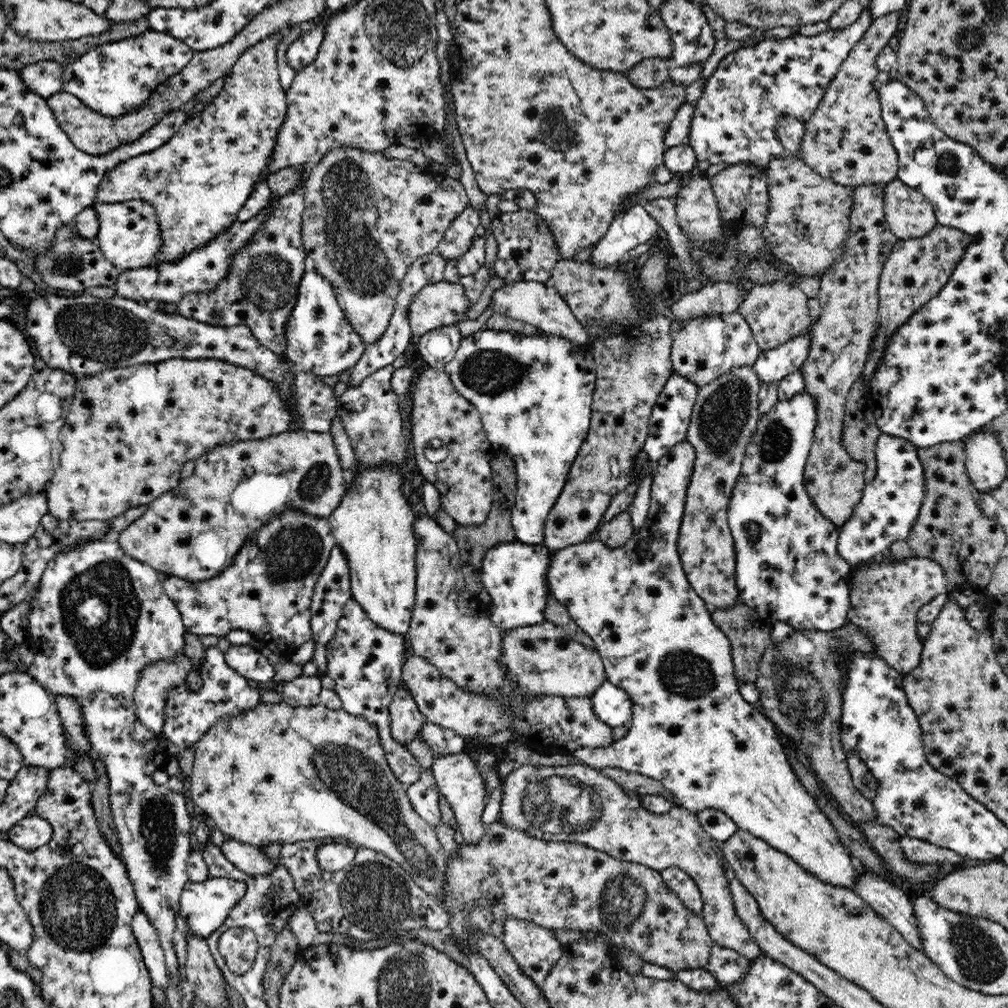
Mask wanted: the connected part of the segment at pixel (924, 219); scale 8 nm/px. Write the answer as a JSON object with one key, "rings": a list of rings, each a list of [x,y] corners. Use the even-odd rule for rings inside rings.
{"rings":[[[898,178],[884,185],[884,215],[899,240],[926,236],[938,224],[932,203]]]}

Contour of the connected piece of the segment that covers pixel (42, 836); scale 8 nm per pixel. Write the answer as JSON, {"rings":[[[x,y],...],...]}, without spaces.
{"rings":[[[28,816],[9,828],[8,840],[18,849],[34,850],[48,844],[53,836],[52,825],[44,817]]]}

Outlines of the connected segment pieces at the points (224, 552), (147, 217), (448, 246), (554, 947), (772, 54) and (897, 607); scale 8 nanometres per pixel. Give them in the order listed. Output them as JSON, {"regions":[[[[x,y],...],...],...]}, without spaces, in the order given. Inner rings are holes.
{"regions":[[[[304,429],[286,431],[265,439],[232,441],[218,445],[195,460],[193,474],[180,480],[167,496],[159,496],[146,512],[115,536],[127,556],[148,564],[158,573],[184,580],[210,580],[222,575],[238,555],[242,544],[252,540],[258,528],[274,516],[295,508],[316,517],[330,516],[338,508],[347,489],[340,455],[330,433]]],[[[140,199],[114,204],[95,201],[92,207],[98,215],[100,228],[98,228],[97,238],[106,260],[115,267],[125,270],[147,267],[156,258],[162,246],[162,231],[160,231],[155,208],[149,202]]],[[[470,206],[466,208],[444,232],[436,253],[440,253],[446,262],[460,258],[473,243],[474,232],[480,223],[480,212]]],[[[504,921],[501,939],[523,973],[540,986],[564,950],[553,931],[532,921]]],[[[866,6],[860,18],[848,28],[828,28],[826,32],[816,36],[795,34],[782,39],[765,38],[727,54],[712,76],[705,81],[704,91],[696,102],[696,112],[690,127],[689,144],[696,153],[696,167],[700,174],[704,174],[712,164],[719,162],[726,162],[728,165],[749,162],[754,166],[766,168],[771,160],[787,156],[788,152],[776,135],[776,124],[786,116],[795,117],[800,123],[810,120],[828,86],[838,75],[840,65],[872,21],[869,6]]],[[[881,555],[854,568],[847,622],[858,627],[872,641],[874,656],[885,660],[901,675],[912,672],[920,664],[923,649],[916,614],[938,594],[950,591],[942,566],[922,556],[891,560]]]]}

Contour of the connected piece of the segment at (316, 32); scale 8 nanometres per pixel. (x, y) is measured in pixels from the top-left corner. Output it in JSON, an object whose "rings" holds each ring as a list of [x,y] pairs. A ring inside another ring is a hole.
{"rings":[[[317,25],[310,32],[302,34],[292,44],[289,44],[286,50],[286,59],[295,73],[301,71],[315,59],[324,40],[324,35],[325,28],[322,25]]]}

